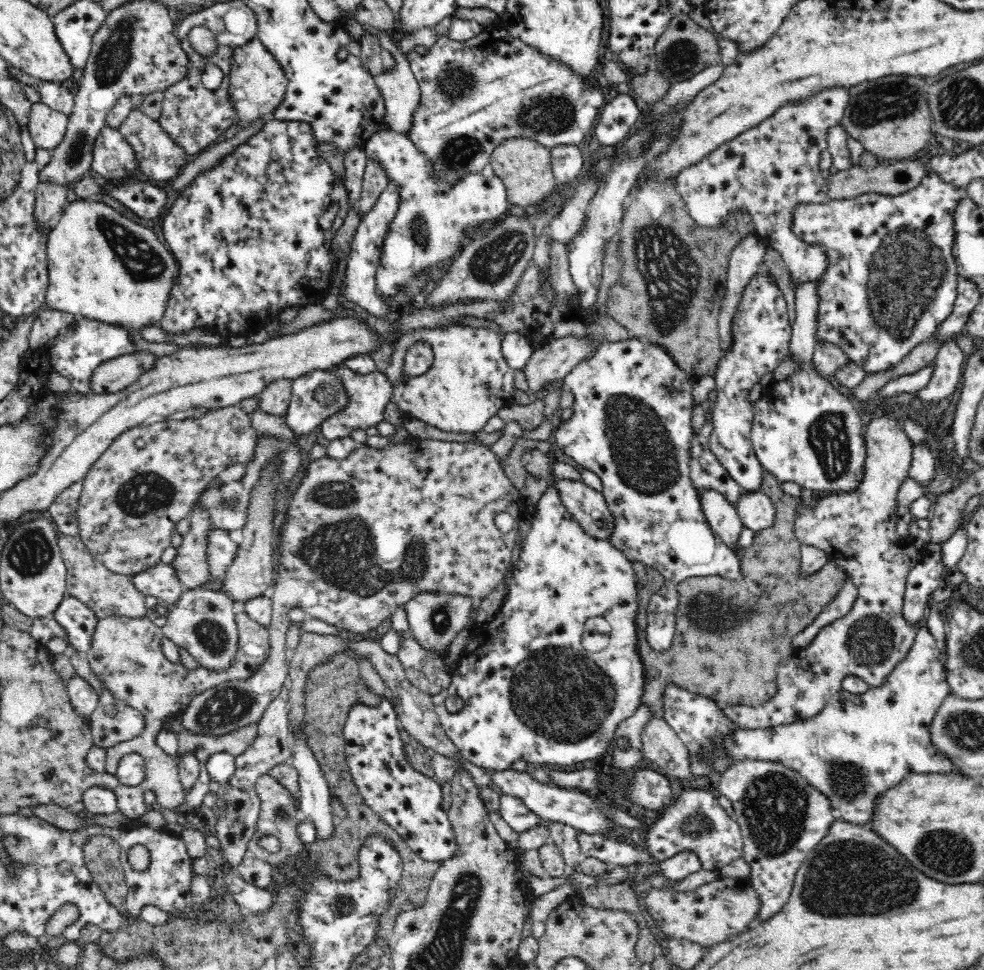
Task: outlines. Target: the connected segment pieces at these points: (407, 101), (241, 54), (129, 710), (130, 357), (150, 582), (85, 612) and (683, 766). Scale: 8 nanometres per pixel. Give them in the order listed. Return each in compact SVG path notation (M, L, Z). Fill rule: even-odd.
M363 25L365 30L365 36L372 36L380 42L380 46L390 52L390 55L394 58L394 66L386 69L380 74L372 76L374 83L380 89L382 97L384 97L384 106L386 107L386 116L384 122L388 124L388 127L393 128L395 132L406 133L412 126L412 114L416 110L416 106L420 104L420 87L418 81L410 69L410 65L406 59L406 56L401 53L399 47L395 44L395 38L393 35L374 29L372 26Z
M255 38L234 50L228 83L228 99L234 109L235 123L240 131L258 119L271 118L273 112L285 100L289 82L274 55Z
M106 687L103 690L90 727L94 745L105 750L138 738L146 728L146 719L138 710L116 699Z
M149 353L123 354L118 358L103 362L94 370L90 390L95 395L120 392L138 381L142 374L151 370L156 355Z
M160 561L148 570L131 575L132 584L147 596L160 597L166 607L174 608L185 591L170 564Z
M69 596L63 598L52 616L66 633L64 640L67 646L76 649L78 655L86 656L92 646L92 638L99 621L94 611L81 600Z
M656 716L642 733L644 756L658 766L662 775L688 779L692 775L691 755L670 725Z

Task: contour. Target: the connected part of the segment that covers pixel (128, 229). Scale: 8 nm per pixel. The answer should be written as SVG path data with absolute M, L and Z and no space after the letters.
M73 198L62 218L48 235L49 285L43 310L58 310L106 325L118 325L128 332L157 325L166 316L172 287L179 276L179 265L172 252L148 228L133 222L114 208L94 200Z

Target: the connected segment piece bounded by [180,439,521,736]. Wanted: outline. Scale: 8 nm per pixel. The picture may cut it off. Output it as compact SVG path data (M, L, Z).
M424 439L418 444L412 444L411 441L398 443L389 443L382 449L376 449L366 444L358 447L350 456L345 459L336 460L328 456L311 461L305 470L305 475L288 504L288 514L286 514L286 524L282 528L282 545L280 546L280 565L277 566L277 573L274 585L274 596L272 596L273 613L271 623L268 626L270 637L270 652L266 663L262 663L256 672L247 679L232 679L203 690L198 696L192 699L192 702L180 714L182 718L182 728L198 734L219 736L230 732L238 731L246 726L254 726L261 719L267 706L282 692L287 686L289 676L290 650L286 648L284 638L288 628L289 620L287 613L292 609L301 608L307 616L312 616L322 620L330 625L334 625L338 631L352 632L354 634L364 633L367 636L373 636L376 628L384 620L391 620L398 608L404 608L405 604L412 600L413 596L420 593L438 593L440 595L464 595L472 599L483 600L490 594L504 579L506 570L510 569L510 560L512 560L512 550L516 546L516 529L502 533L494 520L501 512L507 512L512 515L514 520L520 518L518 500L521 494L518 488L512 485L512 482L506 476L504 464L499 463L496 456L488 449L486 445L479 445L472 442L449 442L444 440Z

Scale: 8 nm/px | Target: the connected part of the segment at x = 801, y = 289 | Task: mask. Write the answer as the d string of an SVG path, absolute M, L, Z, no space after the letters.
M814 281L796 286L796 318L791 329L790 353L806 367L813 360L819 299Z

